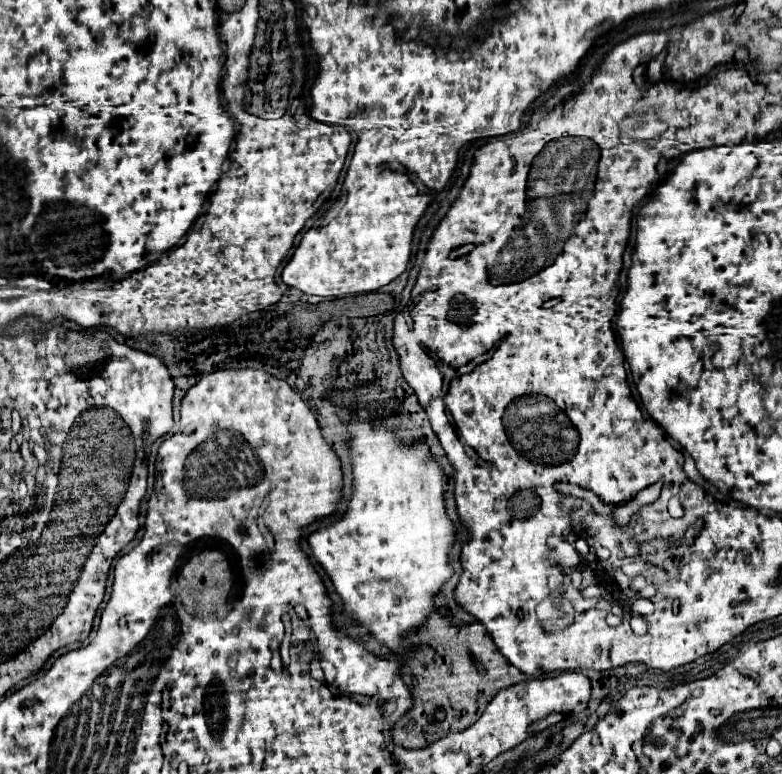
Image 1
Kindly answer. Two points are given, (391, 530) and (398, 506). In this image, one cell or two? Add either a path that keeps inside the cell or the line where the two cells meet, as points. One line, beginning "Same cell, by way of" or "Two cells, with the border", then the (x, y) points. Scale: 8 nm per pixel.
Same cell, by way of (394, 518)

